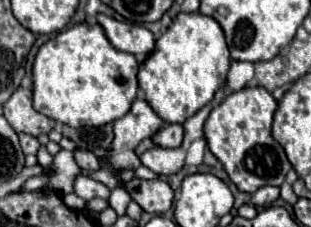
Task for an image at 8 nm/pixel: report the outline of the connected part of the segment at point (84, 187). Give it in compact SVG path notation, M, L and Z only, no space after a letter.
M78 176L76 182L74 182L74 192L76 192L80 198L84 198L86 202L92 200L92 198L96 198L96 196L108 200L108 196L110 196L110 190L108 190L104 184L92 180L90 176Z

